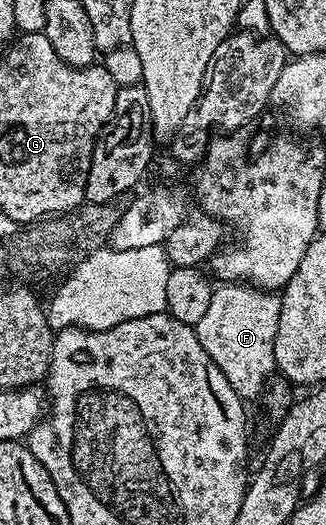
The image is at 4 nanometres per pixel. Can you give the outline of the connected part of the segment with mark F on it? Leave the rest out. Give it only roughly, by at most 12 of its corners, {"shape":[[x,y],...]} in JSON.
{"shape":[[225,283],[199,345],[250,401],[274,374],[280,294]]}

